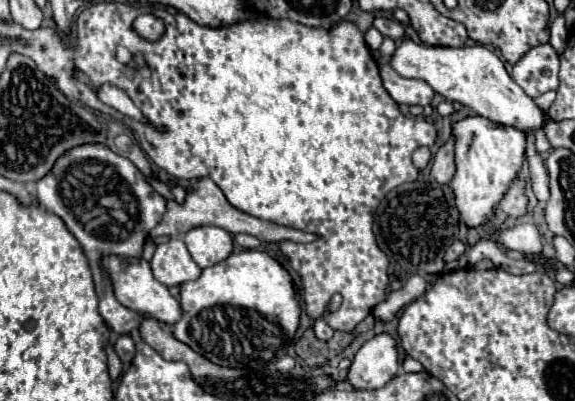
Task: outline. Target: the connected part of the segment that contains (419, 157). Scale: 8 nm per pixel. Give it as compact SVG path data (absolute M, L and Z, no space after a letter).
M419 147L415 153L413 153L413 163L417 169L425 169L425 165L429 163L429 157L431 157L431 151L427 147Z

